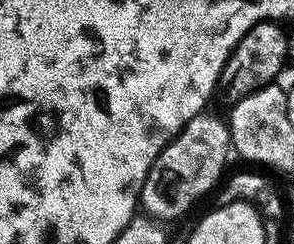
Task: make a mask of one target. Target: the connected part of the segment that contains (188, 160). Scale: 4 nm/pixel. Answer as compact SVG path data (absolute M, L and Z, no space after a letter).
M204 112L201 114L198 114L197 116L193 116L193 120L189 120L189 124L185 124L185 128L181 133L179 133L175 139L173 139L172 142L169 143L167 147L165 147L161 153L157 156L157 160L151 165L149 168L149 176L146 178L145 181L143 181L143 193L141 195L141 206L152 219L155 220L164 220L163 218L179 218L182 216L183 213L186 212L187 209L190 208L191 205L194 204L195 201L198 200L198 198L203 198L206 196L207 193L214 191L216 187L220 185L221 179L224 177L223 169L227 166L227 150L229 154L229 147L231 146L231 132L228 126L228 123L226 121L223 122L219 118L214 118L213 115L211 115L211 112Z

